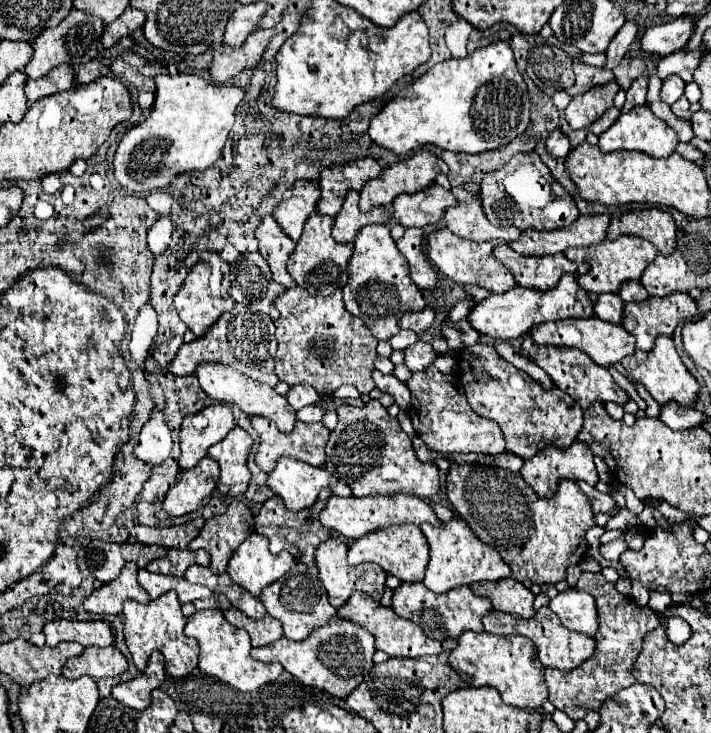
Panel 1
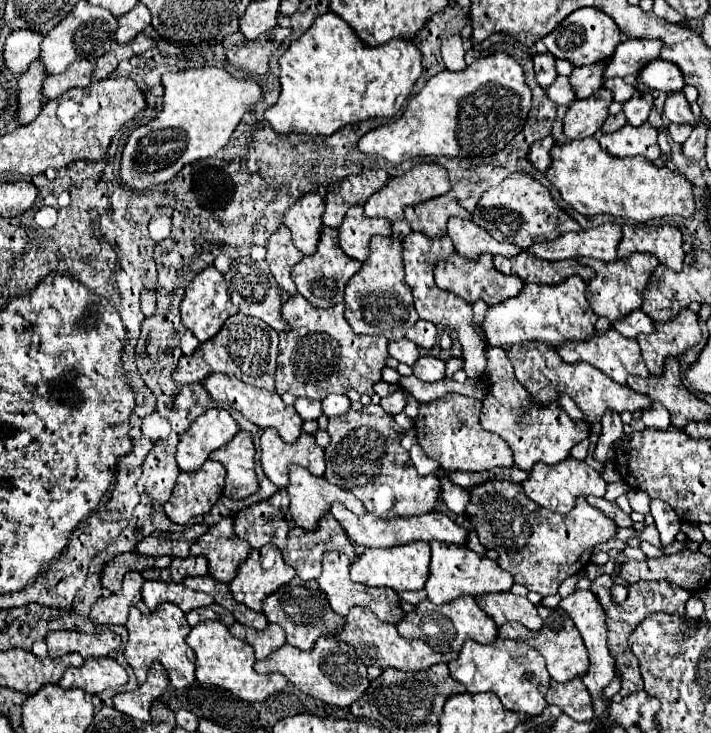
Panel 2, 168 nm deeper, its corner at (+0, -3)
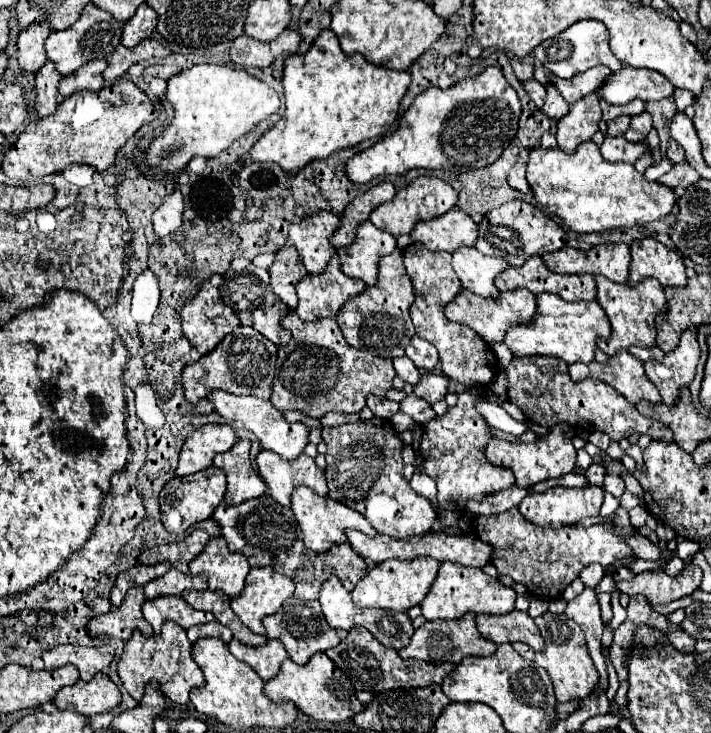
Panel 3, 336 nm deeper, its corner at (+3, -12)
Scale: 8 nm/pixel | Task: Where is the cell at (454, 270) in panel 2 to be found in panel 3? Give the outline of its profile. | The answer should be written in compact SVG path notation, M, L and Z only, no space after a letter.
M518 288L518 292L504 292L502 300L498 304L494 304L492 300L482 300L480 296L474 296L472 292L464 290L462 296L458 296L458 300L452 300L446 306L446 318L448 320L472 328L488 344L502 342L504 336L506 336L506 332L512 326L530 324L534 320L534 316L536 316L536 296L530 294L530 292L526 292L526 288Z

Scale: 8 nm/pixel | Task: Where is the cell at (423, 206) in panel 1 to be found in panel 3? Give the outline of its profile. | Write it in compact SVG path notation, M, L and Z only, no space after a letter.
M452 208L434 220L422 220L410 236L414 242L426 244L430 250L454 252L462 246L476 244L478 224L460 208Z

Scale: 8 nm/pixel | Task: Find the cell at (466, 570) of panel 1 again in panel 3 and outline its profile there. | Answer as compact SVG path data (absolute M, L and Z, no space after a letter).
M440 564L438 580L430 588L426 600L420 604L426 620L458 620L466 612L474 614L506 614L514 610L516 592L500 584L496 578L484 574L480 568L462 568L460 564Z

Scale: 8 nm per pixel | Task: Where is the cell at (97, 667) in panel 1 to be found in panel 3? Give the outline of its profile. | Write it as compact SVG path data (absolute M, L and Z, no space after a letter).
M98 672L90 682L78 680L76 684L58 690L54 704L58 710L76 710L84 716L94 716L118 706L120 690L108 676Z

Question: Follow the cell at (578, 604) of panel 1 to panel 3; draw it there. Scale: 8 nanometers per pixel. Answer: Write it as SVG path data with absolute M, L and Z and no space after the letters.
M584 588L582 594L578 594L572 602L568 602L566 616L570 620L574 620L576 624L580 624L580 628L584 630L588 650L590 650L590 658L594 660L598 674L600 674L598 688L606 688L608 686L608 674L606 674L604 656L600 652L600 638L602 638L604 624L602 624L602 618L600 618L600 604L598 604L596 590Z

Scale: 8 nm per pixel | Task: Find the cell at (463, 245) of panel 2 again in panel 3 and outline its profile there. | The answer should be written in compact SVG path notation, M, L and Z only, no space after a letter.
M458 248L458 252L452 254L452 266L466 290L490 300L500 298L494 278L508 268L506 260L482 256L476 248Z

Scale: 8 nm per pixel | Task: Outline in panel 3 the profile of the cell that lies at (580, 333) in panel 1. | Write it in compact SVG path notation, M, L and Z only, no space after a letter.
M618 352L618 356L610 358L606 364L598 362L572 364L570 378L576 382L586 378L596 378L600 382L606 382L614 386L618 392L622 392L622 396L626 396L626 400L630 400L632 404L640 400L646 400L650 404L662 404L656 386L648 380L644 372L644 364L630 352Z

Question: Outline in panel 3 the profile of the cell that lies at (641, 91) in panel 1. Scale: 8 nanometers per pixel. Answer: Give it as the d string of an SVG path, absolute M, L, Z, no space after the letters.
M644 112L642 116L634 116L632 122L630 122L630 128L628 132L624 134L624 138L628 142L646 142L646 136L648 132L652 130L652 116L648 112Z

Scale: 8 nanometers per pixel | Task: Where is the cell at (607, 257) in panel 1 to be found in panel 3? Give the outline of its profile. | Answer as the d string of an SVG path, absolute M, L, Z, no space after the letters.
M596 276L598 284L598 304L604 308L604 312L610 318L612 324L612 336L608 340L600 340L598 348L608 354L616 356L620 350L628 350L630 346L650 348L656 344L656 316L666 312L666 296L664 288L654 280L644 280L638 284L638 288L630 288L628 284L614 284L610 280L602 280L602 276Z

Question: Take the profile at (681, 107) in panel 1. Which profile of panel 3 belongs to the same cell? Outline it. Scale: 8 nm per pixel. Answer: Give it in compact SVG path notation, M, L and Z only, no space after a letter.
M670 140L670 142L668 142L666 156L668 156L674 164L678 164L678 162L684 162L684 160L686 160L686 158L684 158L684 148L682 148L682 146L678 146L678 144L676 144L676 140Z

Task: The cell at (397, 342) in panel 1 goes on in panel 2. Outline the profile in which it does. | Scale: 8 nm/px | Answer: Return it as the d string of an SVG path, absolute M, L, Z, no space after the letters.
M409 339L389 341L389 355L395 357L399 363L413 365L417 361L417 357L419 357L419 347Z

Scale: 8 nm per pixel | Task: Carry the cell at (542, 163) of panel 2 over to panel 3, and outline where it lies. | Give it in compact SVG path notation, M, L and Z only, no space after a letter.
M522 150L518 162L514 164L514 168L512 168L510 174L508 174L508 184L510 184L514 190L524 192L524 194L530 192L530 186L528 186L528 182L526 182L526 164L528 164L528 154L530 154L530 150Z

